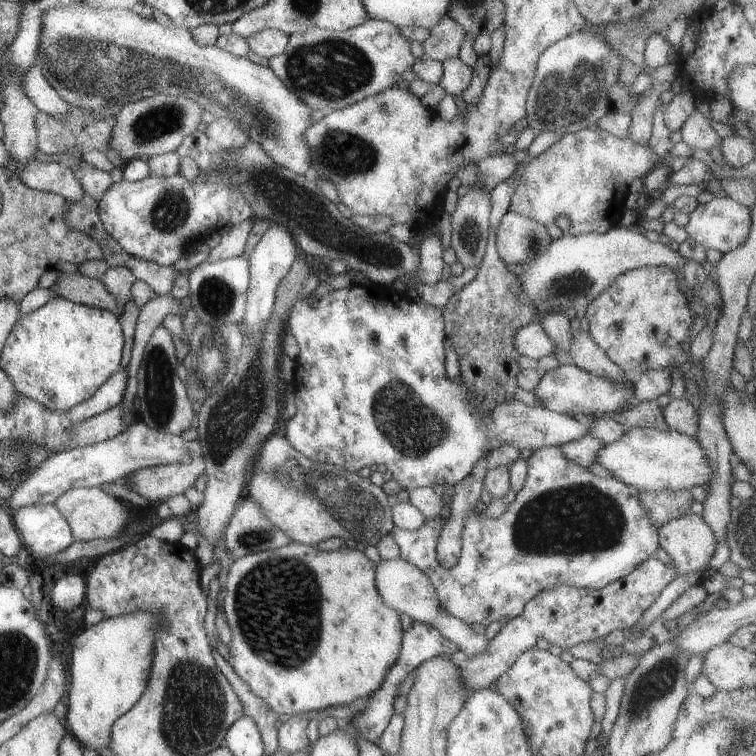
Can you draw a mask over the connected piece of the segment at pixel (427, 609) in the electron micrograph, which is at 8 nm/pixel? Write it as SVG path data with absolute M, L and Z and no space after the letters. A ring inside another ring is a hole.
M398 556L395 559L382 559L377 564L375 572L375 583L382 600L399 614L407 614L414 621L435 626L444 638L455 642L460 646L460 657L472 658L478 654L484 654L490 639L486 635L472 632L470 625L459 618L449 615L441 606L437 592L430 579L411 562Z

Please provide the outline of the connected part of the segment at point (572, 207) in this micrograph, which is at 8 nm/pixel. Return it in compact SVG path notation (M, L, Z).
M582 129L575 133L566 133L548 150L531 158L523 168L519 184L512 195L509 210L521 214L546 227L553 239L559 239L566 233L581 235L586 233L605 233L614 226L623 214L623 204L635 178L644 178L661 159L650 149L648 143L634 142L630 136L619 138L609 131Z

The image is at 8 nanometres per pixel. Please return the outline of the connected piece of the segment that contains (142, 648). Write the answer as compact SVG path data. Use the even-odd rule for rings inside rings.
M136 611L121 617L104 618L89 627L85 626L83 632L74 638L69 668L71 682L67 696L68 710L64 722L68 732L84 747L96 751L108 748L112 724L140 700L153 663L155 634L161 629L162 623L163 619L157 613Z

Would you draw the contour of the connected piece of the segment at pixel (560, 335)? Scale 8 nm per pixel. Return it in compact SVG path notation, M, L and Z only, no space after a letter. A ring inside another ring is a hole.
M549 311L541 324L544 332L554 341L553 355L559 360L559 364L570 364L569 350L572 340L570 331L570 316L563 311Z

